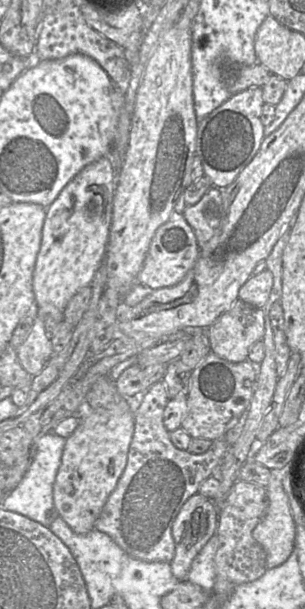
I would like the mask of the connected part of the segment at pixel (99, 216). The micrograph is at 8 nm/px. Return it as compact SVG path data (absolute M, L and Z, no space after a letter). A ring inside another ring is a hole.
M107 155L87 165L65 186L56 200L46 209L41 246L33 272L33 292L36 303L34 322L25 341L16 349L22 368L33 377L42 371L53 354L52 342L45 331L44 319L46 315L50 312L63 312L70 299L81 288L91 285L96 271L104 262L112 219L115 187L114 166L112 159Z

